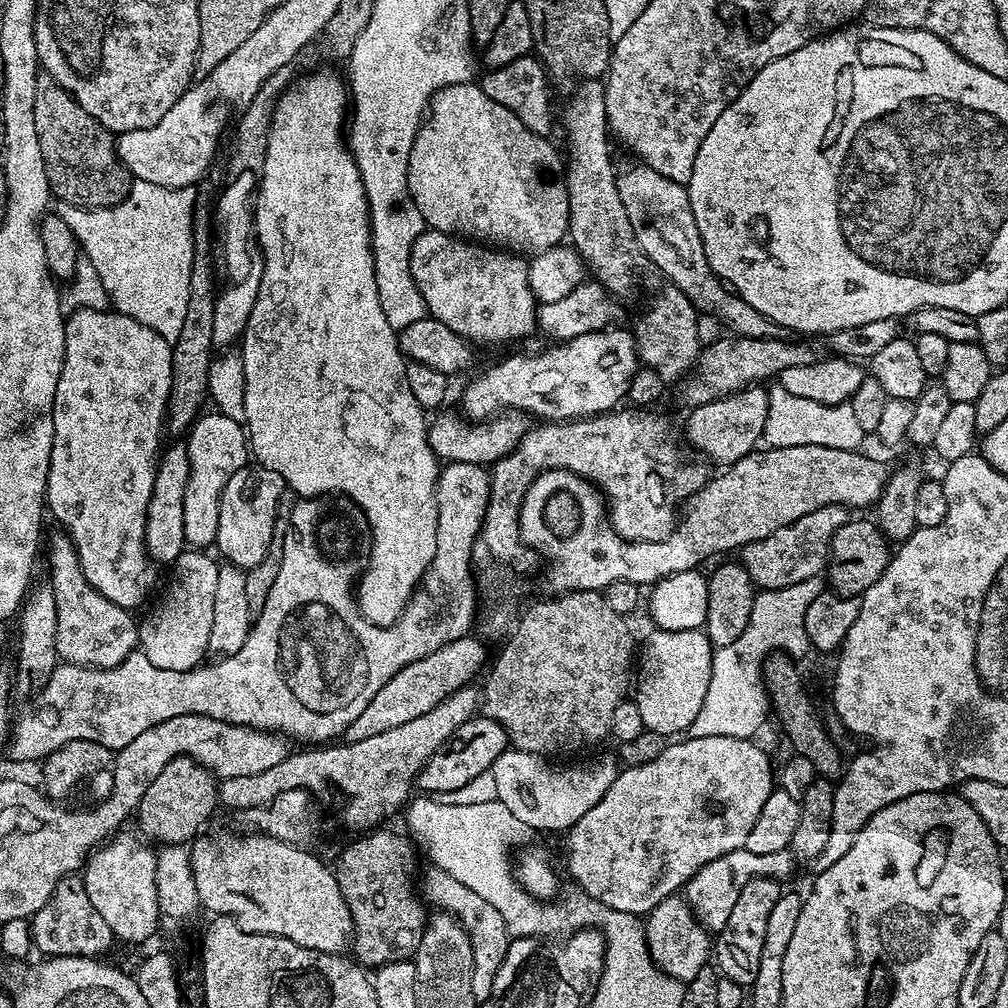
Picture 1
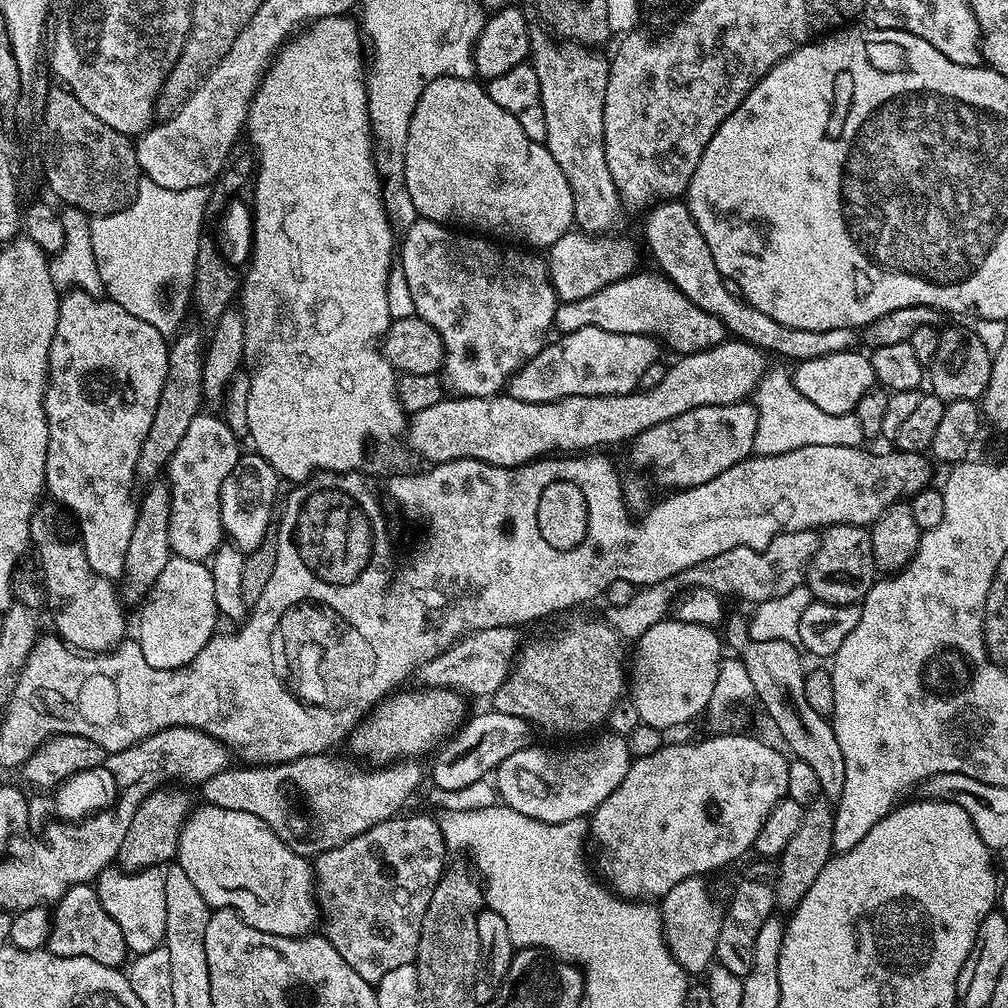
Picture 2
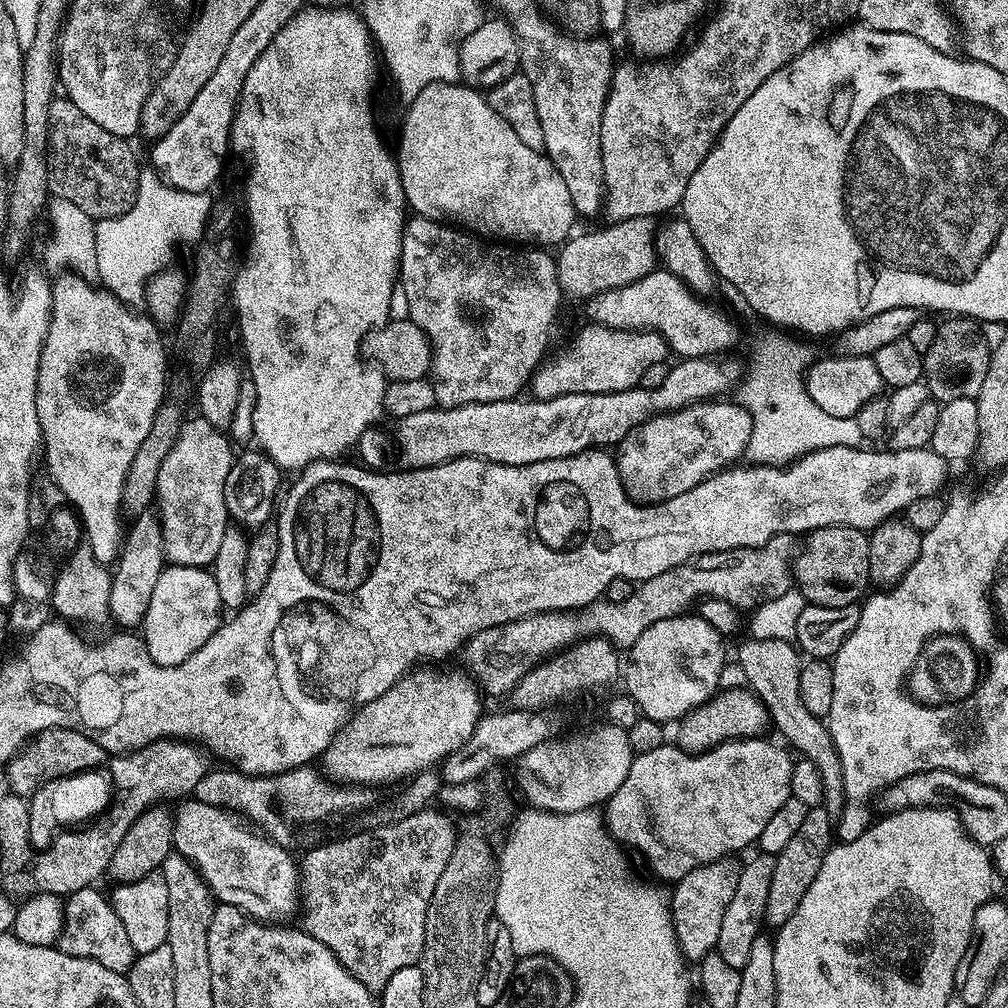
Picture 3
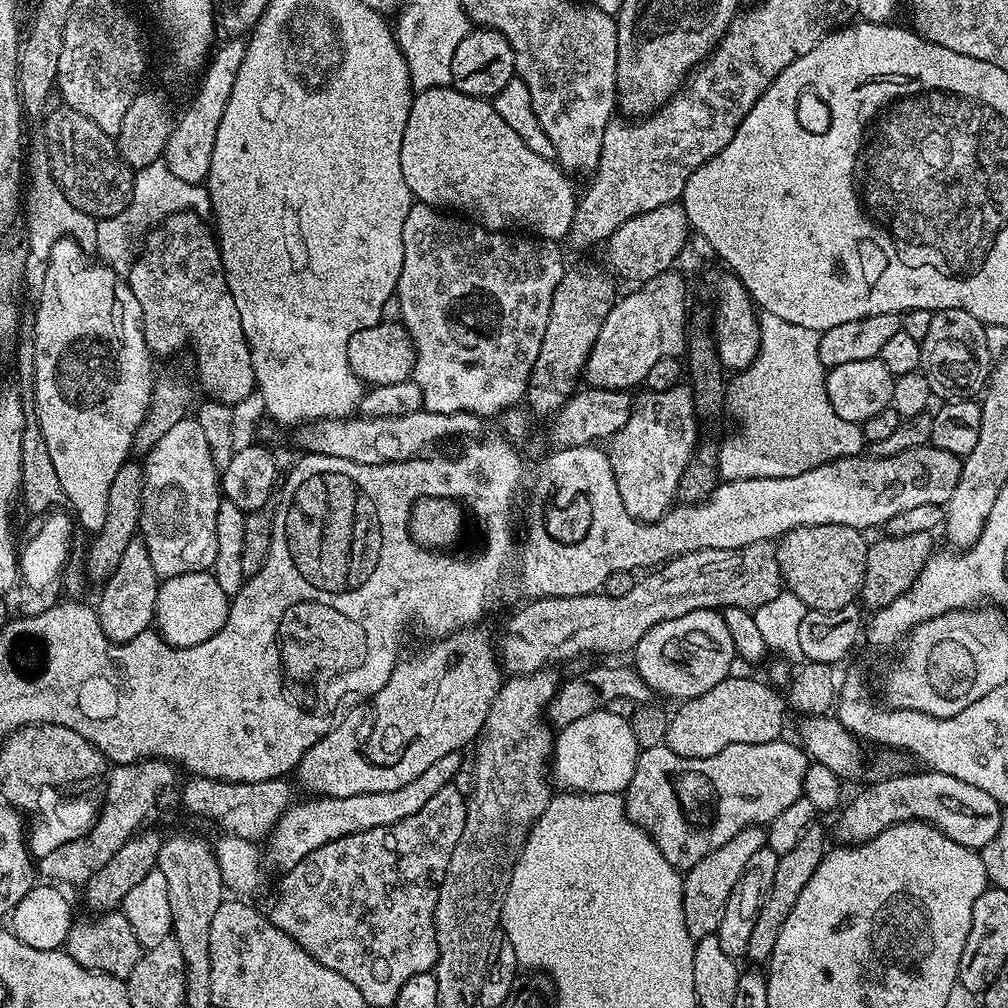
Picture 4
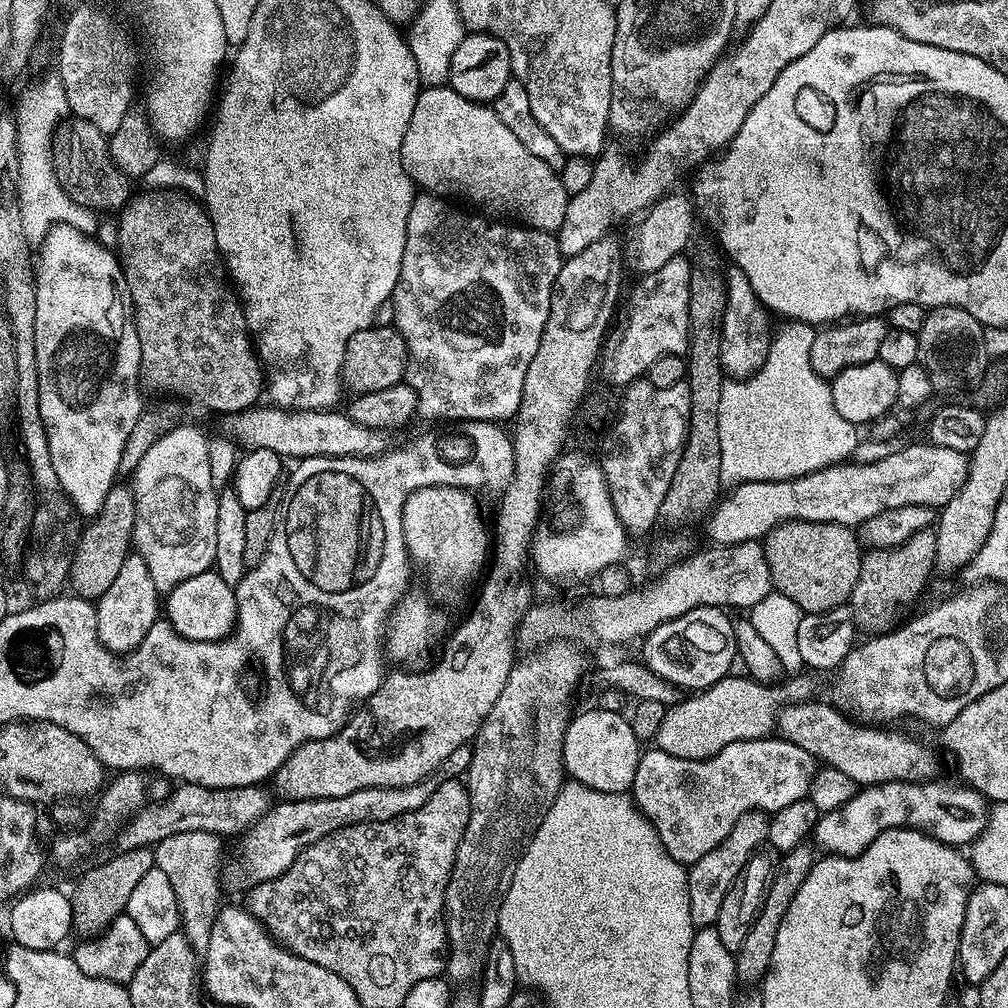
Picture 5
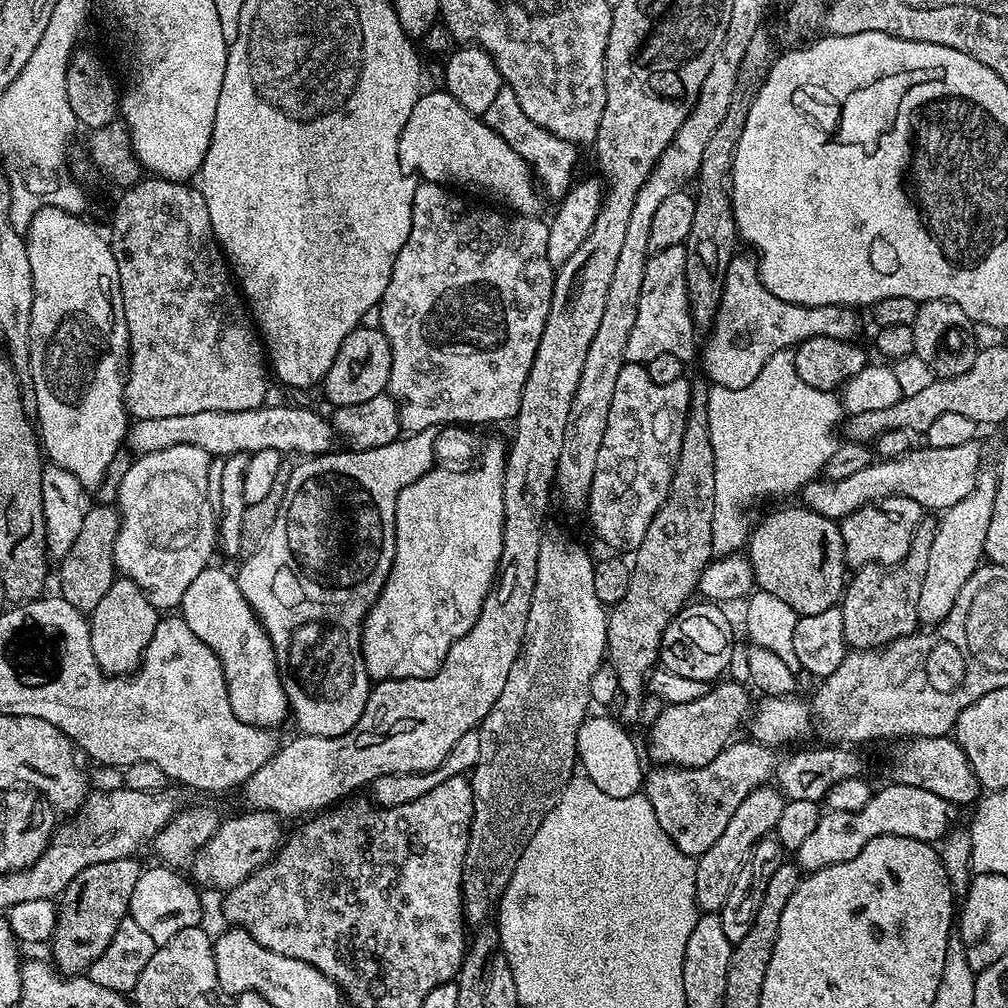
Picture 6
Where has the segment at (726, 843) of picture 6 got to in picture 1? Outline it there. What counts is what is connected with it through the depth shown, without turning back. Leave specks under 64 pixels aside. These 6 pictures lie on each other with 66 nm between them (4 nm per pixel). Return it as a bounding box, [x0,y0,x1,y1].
[646,895,714,982]

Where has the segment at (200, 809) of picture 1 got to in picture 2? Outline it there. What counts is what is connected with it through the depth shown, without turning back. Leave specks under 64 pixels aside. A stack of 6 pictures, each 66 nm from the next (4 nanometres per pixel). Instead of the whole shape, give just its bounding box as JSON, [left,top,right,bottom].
[118,790,194,872]

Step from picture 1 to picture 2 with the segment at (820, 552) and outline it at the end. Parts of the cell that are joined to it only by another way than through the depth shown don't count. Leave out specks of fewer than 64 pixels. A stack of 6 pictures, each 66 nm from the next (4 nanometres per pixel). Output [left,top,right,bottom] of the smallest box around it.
[607,528,820,642]

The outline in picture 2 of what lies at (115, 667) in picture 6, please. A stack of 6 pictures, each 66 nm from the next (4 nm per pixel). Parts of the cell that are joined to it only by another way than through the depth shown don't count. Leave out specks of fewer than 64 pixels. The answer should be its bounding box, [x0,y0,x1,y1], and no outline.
[122,478,174,605]

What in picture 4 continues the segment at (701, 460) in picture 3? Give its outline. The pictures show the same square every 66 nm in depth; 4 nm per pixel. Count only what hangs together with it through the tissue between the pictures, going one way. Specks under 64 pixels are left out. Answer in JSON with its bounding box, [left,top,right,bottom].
[606,387,698,524]

